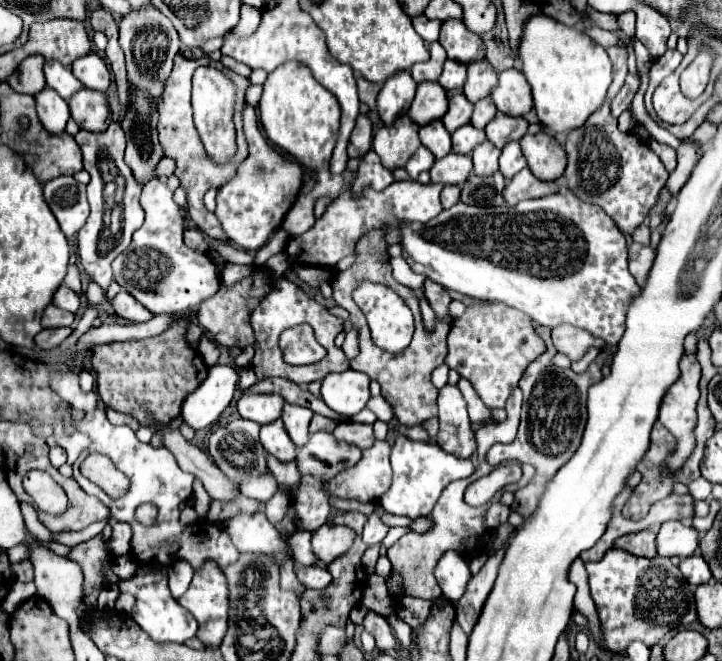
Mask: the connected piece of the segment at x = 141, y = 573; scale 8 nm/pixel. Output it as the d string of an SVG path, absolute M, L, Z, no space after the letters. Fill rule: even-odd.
M146 565L140 567L130 579L122 579L118 583L122 593L132 593L136 597L136 605L132 609L132 619L154 639L154 641L170 641L170 643L184 643L186 639L194 637L198 631L198 623L194 621L194 615L170 595L168 589L168 569L164 565Z

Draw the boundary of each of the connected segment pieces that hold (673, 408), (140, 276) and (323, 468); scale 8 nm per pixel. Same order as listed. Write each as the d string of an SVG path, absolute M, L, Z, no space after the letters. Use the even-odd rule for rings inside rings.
M684 355L682 361L680 361L680 379L666 391L666 395L664 395L662 403L660 403L660 417L658 417L658 421L672 435L676 435L676 439L678 439L678 451L668 459L666 473L672 473L674 469L678 469L688 459L688 455L694 449L694 435L692 435L692 431L694 431L694 425L696 425L696 403L698 403L698 397L700 397L698 381L700 381L700 365L696 361L696 355Z
M152 179L144 187L140 205L146 213L146 221L134 233L128 249L112 261L112 269L114 279L152 315L170 313L174 317L186 317L220 289L220 269L208 253L184 245L184 211L174 203L172 195L174 193L160 179Z
M312 433L308 443L296 449L296 463L300 475L312 475L322 481L330 481L340 471L354 467L362 457L362 451L354 445L336 441L332 433Z

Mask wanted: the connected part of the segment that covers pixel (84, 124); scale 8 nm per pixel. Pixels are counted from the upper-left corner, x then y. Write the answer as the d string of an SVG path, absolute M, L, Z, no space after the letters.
M82 87L78 93L74 93L74 97L70 97L68 105L80 129L104 131L110 123L110 109L104 93Z

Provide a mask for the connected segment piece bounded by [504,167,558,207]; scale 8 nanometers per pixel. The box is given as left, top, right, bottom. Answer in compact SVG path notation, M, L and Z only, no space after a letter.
M522 169L518 175L514 175L508 183L506 183L506 189L504 189L504 199L510 207L514 207L518 201L522 199L538 199L538 197L544 197L544 195L550 195L550 193L556 193L558 191L558 183L544 183L544 181L538 181L530 169Z

